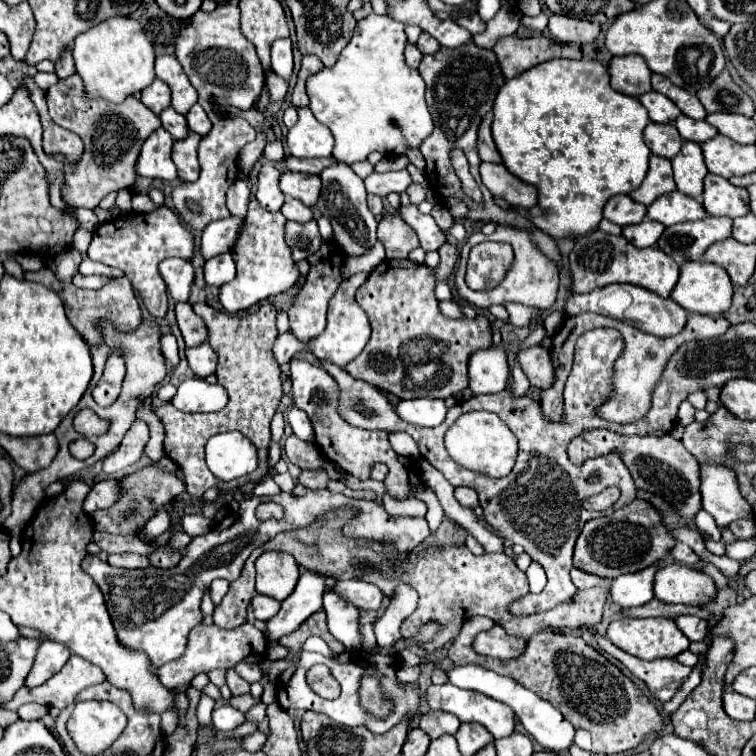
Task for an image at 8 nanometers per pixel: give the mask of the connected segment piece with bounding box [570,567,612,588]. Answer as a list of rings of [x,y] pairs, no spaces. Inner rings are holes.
[[[575,567],[571,569],[570,576],[576,588],[592,588],[592,586],[606,586],[606,588],[610,588],[610,584],[612,584],[612,580],[596,578],[596,576],[586,574],[586,572],[582,572],[582,570]]]

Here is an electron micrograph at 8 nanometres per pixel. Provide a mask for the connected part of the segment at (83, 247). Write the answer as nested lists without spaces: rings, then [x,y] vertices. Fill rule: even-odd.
[[[80,227],[74,234],[72,248],[76,248],[76,250],[82,252],[82,254],[86,254],[86,250],[88,250],[88,246],[90,246],[93,235],[94,233],[92,231]]]

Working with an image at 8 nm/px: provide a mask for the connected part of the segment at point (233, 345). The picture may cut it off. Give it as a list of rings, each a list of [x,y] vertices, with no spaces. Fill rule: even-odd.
[[[204,302],[194,304],[194,312],[204,320],[204,324],[208,328],[208,344],[218,354],[216,376],[218,376],[218,382],[222,386],[226,386],[230,400],[224,410],[213,413],[185,414],[176,410],[172,404],[154,406],[152,410],[164,424],[166,456],[184,472],[186,492],[202,496],[213,486],[219,486],[222,490],[236,490],[244,482],[262,480],[266,476],[270,420],[276,414],[276,408],[282,398],[282,378],[280,378],[278,362],[274,360],[274,354],[272,354],[272,344],[278,336],[278,330],[276,330],[276,310],[270,302],[262,304],[258,312],[248,314],[244,318],[218,312]],[[230,430],[244,432],[248,438],[252,438],[252,444],[258,448],[258,470],[246,478],[222,482],[212,474],[206,465],[205,446],[210,436],[214,436],[218,432],[230,432]]]

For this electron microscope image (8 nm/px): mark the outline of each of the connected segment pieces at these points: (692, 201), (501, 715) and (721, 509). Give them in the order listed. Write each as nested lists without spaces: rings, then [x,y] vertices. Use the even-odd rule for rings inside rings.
[[[674,190],[670,194],[656,198],[648,206],[648,218],[662,222],[664,226],[672,226],[678,222],[702,220],[702,218],[706,218],[706,210],[696,198],[690,198],[690,196]]]
[[[442,684],[442,686],[430,686],[428,692],[426,692],[426,698],[428,698],[428,704],[432,710],[442,710],[442,712],[450,712],[450,714],[456,714],[460,718],[460,722],[478,722],[482,724],[494,738],[506,738],[514,732],[514,726],[516,726],[516,716],[514,716],[514,710],[494,698],[488,698],[488,696],[482,696],[480,692],[474,692],[474,690],[462,690],[454,684]]]
[[[700,464],[700,482],[702,508],[712,515],[720,530],[738,518],[752,518],[752,508],[740,495],[732,468],[724,464]]]

